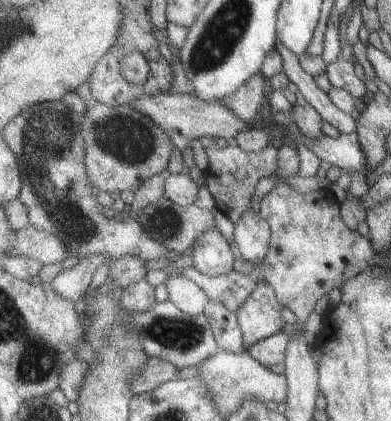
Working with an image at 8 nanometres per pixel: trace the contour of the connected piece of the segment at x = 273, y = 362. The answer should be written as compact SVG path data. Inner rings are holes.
M280 331L259 343L253 344L246 352L276 374L282 374L285 372L286 349L290 339L291 336L288 333Z

